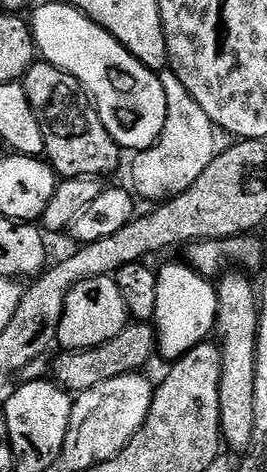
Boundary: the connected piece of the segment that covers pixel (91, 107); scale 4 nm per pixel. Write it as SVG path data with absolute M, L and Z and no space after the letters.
M46 62L32 64L21 83L25 94L29 94L29 106L33 106L37 122L41 122L45 156L56 173L65 180L82 176L107 178L119 164L121 149L109 130L105 130L98 110L83 87L68 72Z

